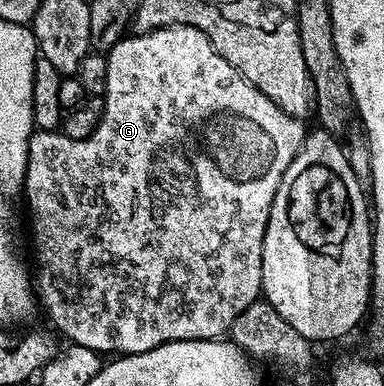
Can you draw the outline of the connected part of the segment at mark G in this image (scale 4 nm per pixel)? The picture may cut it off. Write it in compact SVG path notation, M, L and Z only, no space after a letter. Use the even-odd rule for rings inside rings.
M186 23L160 27L154 31L133 33L120 39L107 53L107 89L105 116L95 133L86 139L72 139L60 130L34 130L27 149L27 173L23 192L24 206L29 206L29 223L33 226L33 251L41 266L39 303L49 319L69 338L70 344L98 353L138 355L169 343L172 339L219 339L232 328L235 317L262 298L261 258L263 237L279 181L287 173L287 165L305 143L307 127L271 101L255 85L251 85L211 45L199 29Z

